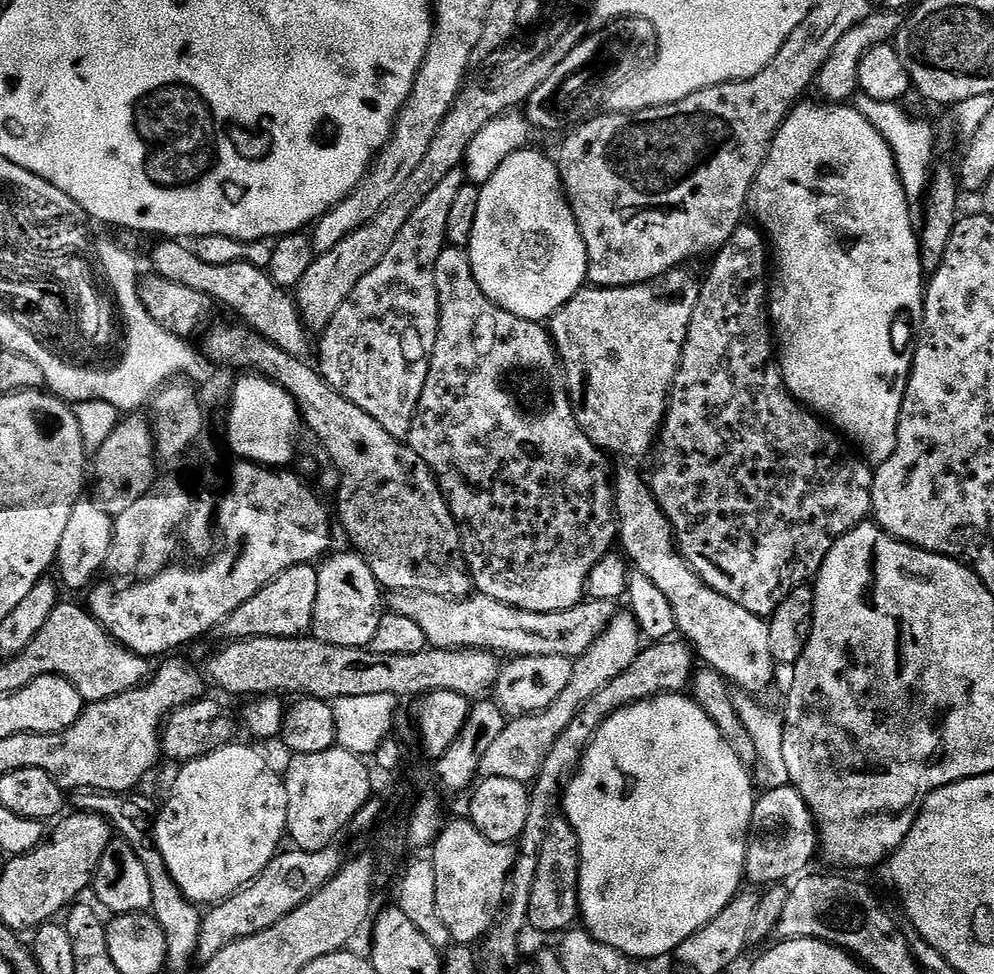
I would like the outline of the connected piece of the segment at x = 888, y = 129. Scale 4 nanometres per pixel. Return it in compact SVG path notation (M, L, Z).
M860 94L855 97L854 107L868 119L870 126L874 126L874 130L878 130L878 134L882 134L882 138L890 146L890 150L896 159L896 169L900 175L900 181L904 183L904 193L908 195L909 201L916 202L921 199L928 191L928 181L932 175L934 167L934 159L932 155L936 152L936 132L924 120L915 120L912 116L907 116L900 109L901 105L896 102L878 102L874 98Z

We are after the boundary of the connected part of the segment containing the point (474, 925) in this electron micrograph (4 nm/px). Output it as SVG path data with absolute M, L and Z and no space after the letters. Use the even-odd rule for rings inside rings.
M471 819L452 820L443 825L434 841L430 859L434 866L438 918L450 930L453 941L472 946L487 936L496 923L508 894L508 879L516 864L517 849L512 844L490 842L473 826Z

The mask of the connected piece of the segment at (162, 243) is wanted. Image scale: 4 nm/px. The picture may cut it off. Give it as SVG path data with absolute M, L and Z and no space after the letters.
M164 238L161 239L159 242L156 242L156 245L154 245L152 248L151 271L155 273L155 275L161 276L162 278L170 278L170 282L178 282L182 286L190 286L190 290L198 290L198 294L206 294L209 298L209 301L216 302L216 300L218 300L220 303L225 304L226 307L233 308L233 310L241 316L241 318L239 317L239 319L243 321L243 323L247 325L247 327L251 329L251 331L255 333L255 335L261 336L262 338L266 338L274 346L278 346L282 350L286 350L286 354L304 358L309 355L307 352L310 351L311 348L313 351L314 344L313 341L312 344L310 341L308 341L308 339L310 339L310 333L308 329L304 327L304 323L302 322L302 318L300 317L300 311L298 310L298 306L296 305L295 295L293 295L293 293L287 288L279 288L278 285L274 281L272 281L270 277L268 277L267 271L265 271L265 269L261 267L261 265L259 268L258 265L247 264L247 262L244 260L232 260L229 262L229 264L215 264L215 262L212 260L203 260L203 258L200 257L198 253L191 252L191 250L188 249L187 246L184 244L187 243L181 242L179 239L176 238Z

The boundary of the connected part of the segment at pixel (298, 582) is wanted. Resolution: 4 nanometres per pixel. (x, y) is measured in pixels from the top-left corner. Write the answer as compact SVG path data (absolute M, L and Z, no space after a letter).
M299 564L290 566L278 574L262 590L258 590L234 614L225 618L222 632L228 640L245 640L255 636L266 638L294 638L295 636L307 636L312 630L314 618L314 598L318 598L318 574L317 565Z

